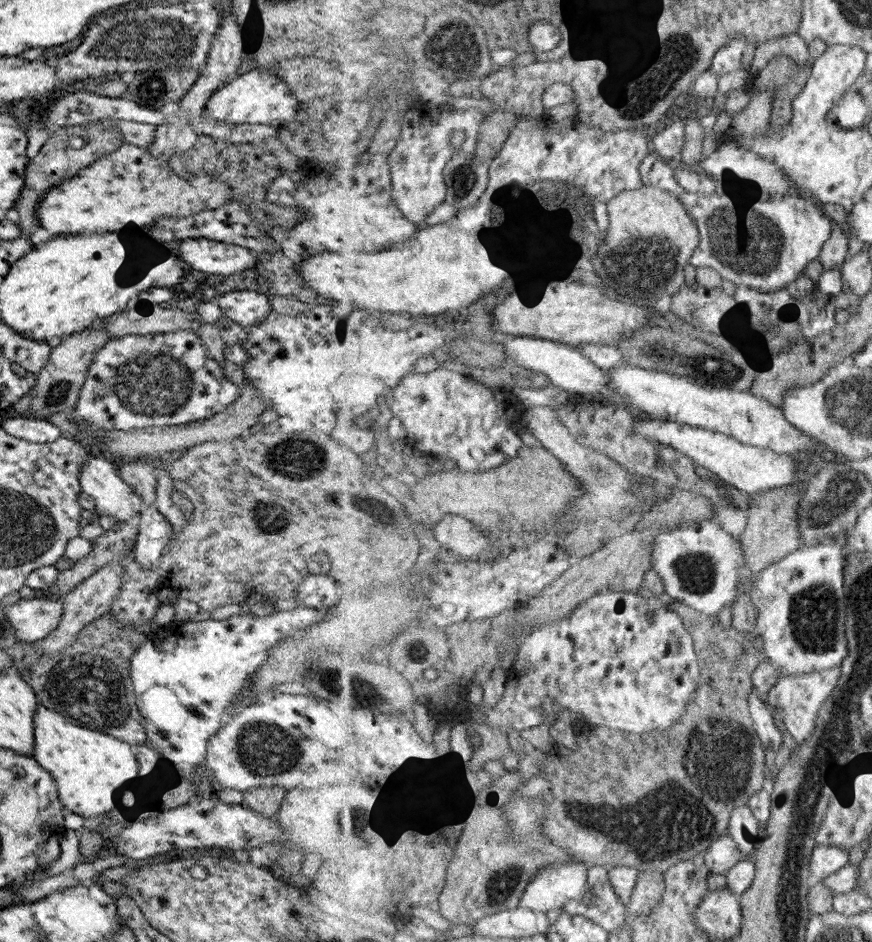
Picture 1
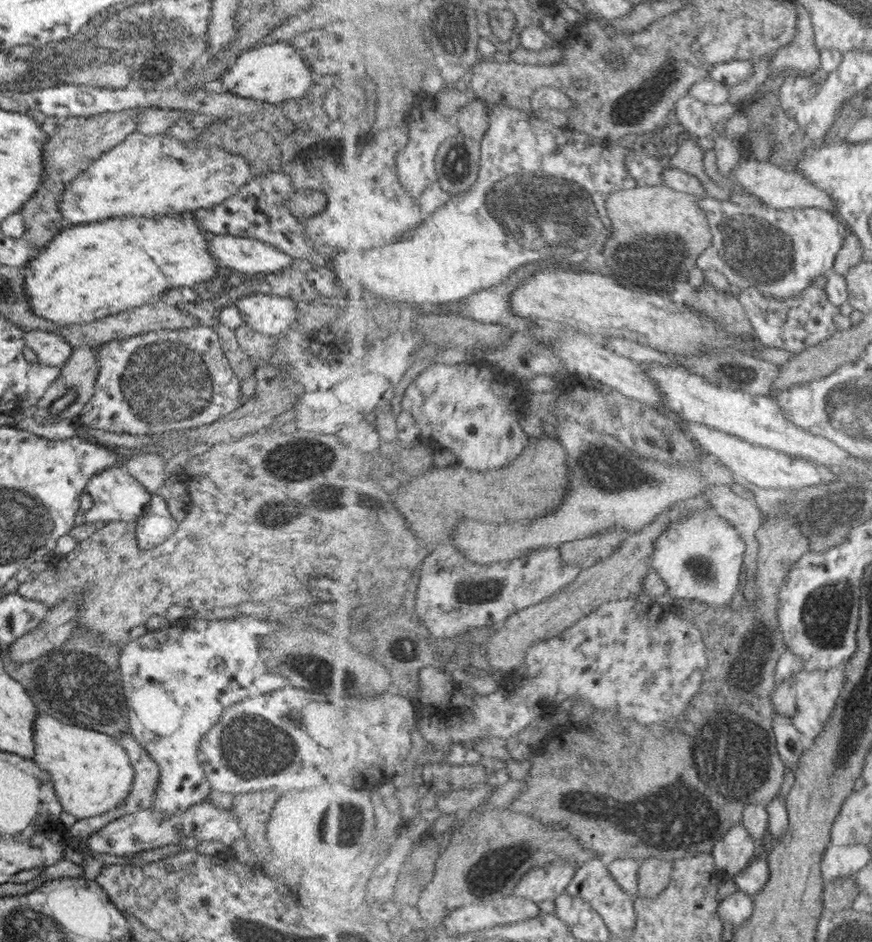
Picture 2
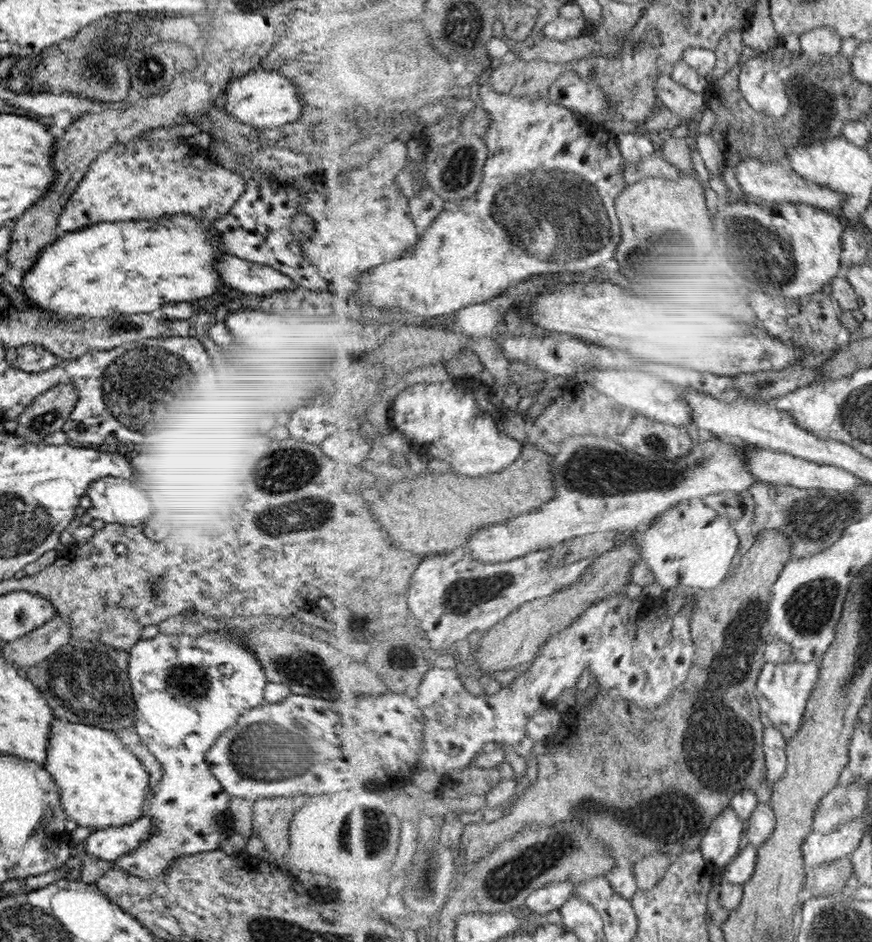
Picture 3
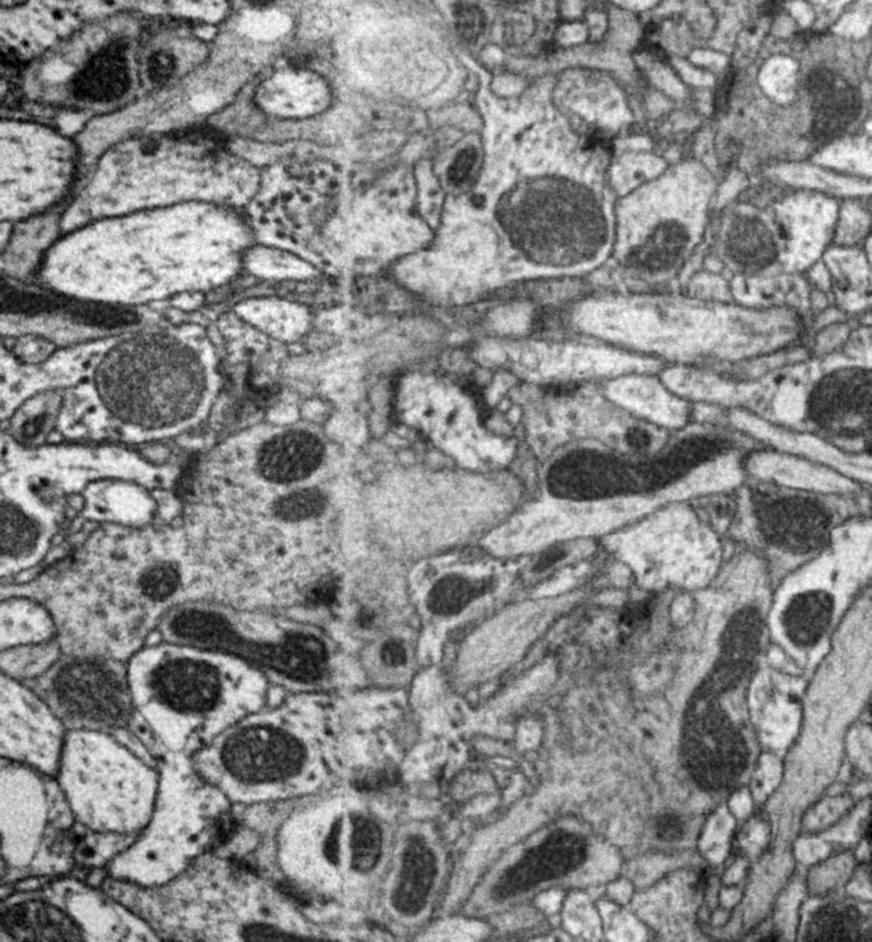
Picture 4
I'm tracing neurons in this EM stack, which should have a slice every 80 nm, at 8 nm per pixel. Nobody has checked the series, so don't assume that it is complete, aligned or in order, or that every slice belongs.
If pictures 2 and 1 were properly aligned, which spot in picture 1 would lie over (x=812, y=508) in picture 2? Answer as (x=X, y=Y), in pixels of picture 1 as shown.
(x=798, y=509)

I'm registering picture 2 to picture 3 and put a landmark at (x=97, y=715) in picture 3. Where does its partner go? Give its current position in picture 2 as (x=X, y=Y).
(x=90, y=716)

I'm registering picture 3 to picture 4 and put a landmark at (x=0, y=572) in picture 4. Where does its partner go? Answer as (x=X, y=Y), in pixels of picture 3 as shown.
(x=1, y=566)

